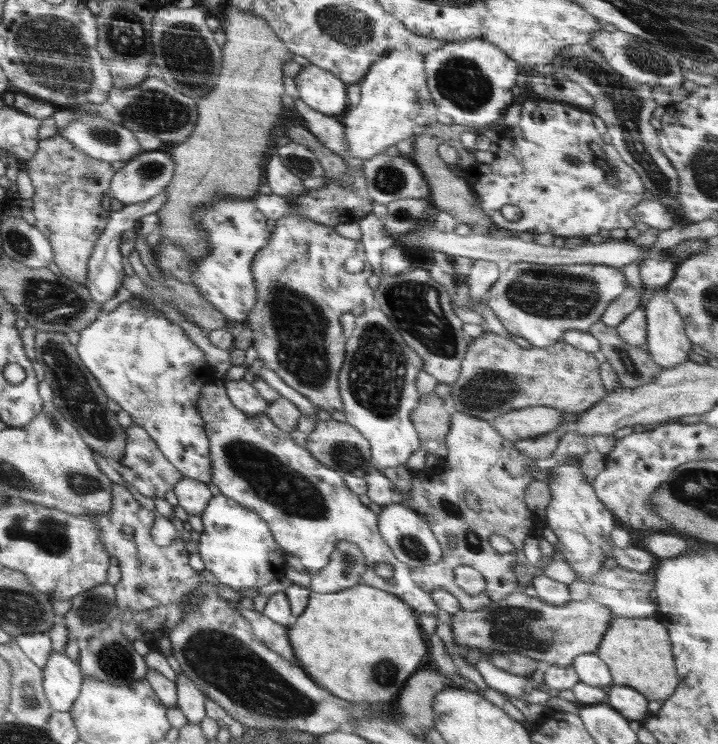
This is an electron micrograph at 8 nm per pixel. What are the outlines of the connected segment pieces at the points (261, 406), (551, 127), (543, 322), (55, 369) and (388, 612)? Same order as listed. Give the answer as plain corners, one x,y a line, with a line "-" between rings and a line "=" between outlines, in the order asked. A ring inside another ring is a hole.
244,379
229,380
225,382
230,402
242,410
246,416
258,416
258,414
266,414
270,403
264,400
258,391
253,387
253,383
248,383
=
526,100
520,116
518,126
504,130
504,140
510,144
499,144
502,148
490,165
478,164
468,171
471,190
497,229
528,237
550,233
555,237
587,238
600,230
634,227
627,212
644,200
645,186
631,166
616,172
624,184
614,188
607,183
608,174
614,172
603,164
594,164
594,151
588,148
588,142
598,142
600,138
592,124
592,114
568,104
-
566,158
575,158
577,163
-
506,204
520,208
520,219
510,221
502,216
500,210
=
517,262
502,271
486,299
506,331
521,336
533,347
547,348
561,341
566,331
588,331
626,286
628,282
620,267
608,264
550,266
=
37,332
34,350
35,360
42,364
45,381
52,388
52,403
60,410
64,421
74,426
82,440
97,454
111,462
120,462
125,453
125,428
118,423
117,414
108,409
109,398
78,357
77,350
70,344
66,333
=
358,584
338,592
309,593
304,612
287,629
295,661
326,690
351,703
392,703
406,680
429,658
430,648
422,639
418,613
400,597
368,585

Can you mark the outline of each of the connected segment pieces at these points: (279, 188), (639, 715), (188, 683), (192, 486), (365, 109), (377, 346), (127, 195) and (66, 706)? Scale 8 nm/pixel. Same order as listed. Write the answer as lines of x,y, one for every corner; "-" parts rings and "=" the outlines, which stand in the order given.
276,154
272,158
268,158
266,182
274,194
286,198
300,196
308,190
302,184
302,179
292,174
=
614,684
608,688
605,700
607,705
617,710
622,716
638,722
649,716
648,702
649,700
636,689
=
182,671
177,674
177,704
189,723
200,723
206,718
207,696
=
184,476
174,485
173,490
178,504
189,515
194,516
201,516
208,501
213,497
208,484
=
402,45
377,60
364,75
360,85
361,97
356,106
341,116
348,140
346,160
351,156
363,161
382,154
385,148
408,140
425,125
438,122
436,107
428,86
423,55
419,50
=
371,306
367,308
367,310
360,314
356,318
356,328
352,332
350,338
347,339
346,342
346,356
344,356
344,364
342,364
339,375
338,375
338,382
339,382
339,393
342,399
343,404
343,412
344,412
344,420
346,420
347,424
350,424
353,428
356,428
360,433
362,433
366,440
368,440
371,452
371,464
372,468
378,468
376,470
380,470
382,472
385,468
396,468
397,466
402,466
406,464
408,458
412,456
413,452
416,452
420,448
420,439
418,433
416,433
415,427
412,425
412,421
410,421
410,412
416,408
418,404
420,393
416,390
416,375
418,371
422,369
422,358
411,350
404,340
402,339
402,335
398,332
397,328
390,323
388,317
384,315
377,307
=
144,151
115,171
110,183
112,197
124,205
150,200
166,189
174,174
174,162
167,152
=
50,651
42,669
42,686
52,712
69,711
81,689
81,668
63,652

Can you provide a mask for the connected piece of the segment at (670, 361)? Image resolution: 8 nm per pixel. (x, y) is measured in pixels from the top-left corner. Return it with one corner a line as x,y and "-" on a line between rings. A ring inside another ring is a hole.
664,290
645,295
643,310
647,319
646,350
663,370
688,362
692,342
686,336
684,322

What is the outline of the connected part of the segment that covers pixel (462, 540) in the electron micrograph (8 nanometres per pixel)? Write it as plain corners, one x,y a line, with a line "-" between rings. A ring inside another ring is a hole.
452,413
451,426
446,435
445,443
447,455
437,466
411,471
412,486
408,490
408,500
405,506
416,511
426,520
436,540
440,543
443,552
442,559
438,563
411,569
411,577
424,592
429,593
435,588
443,588
459,600
462,610
473,611
502,600
505,596
518,589
518,581
514,571
511,570
514,564
518,563
516,552
523,550
523,542
528,536
532,537
538,534
537,527
541,521
541,519
528,510
527,504
524,501
525,490
533,482
530,466
534,464
536,458
520,454
515,449
513,442
496,432
488,421
476,419
474,416
464,413
-
466,490
470,490
470,492
474,492
478,496
480,512
476,512
476,510
466,505
464,498
-
492,534
506,536
514,545
514,552
500,554
493,549
489,543
489,538
-
450,535
456,538
456,548
450,548
448,545
448,537
-
458,566
469,566
478,570
486,582
484,591
471,596
455,583
454,568

